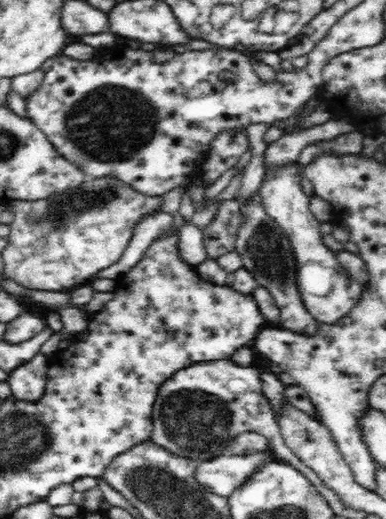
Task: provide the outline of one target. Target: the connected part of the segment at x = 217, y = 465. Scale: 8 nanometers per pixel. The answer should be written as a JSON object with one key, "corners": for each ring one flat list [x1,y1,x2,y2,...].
{"corners":[[269,450,251,456,224,453,214,459,199,462,194,477,198,484,228,500,245,483,247,477,253,475,268,459,275,459]]}

